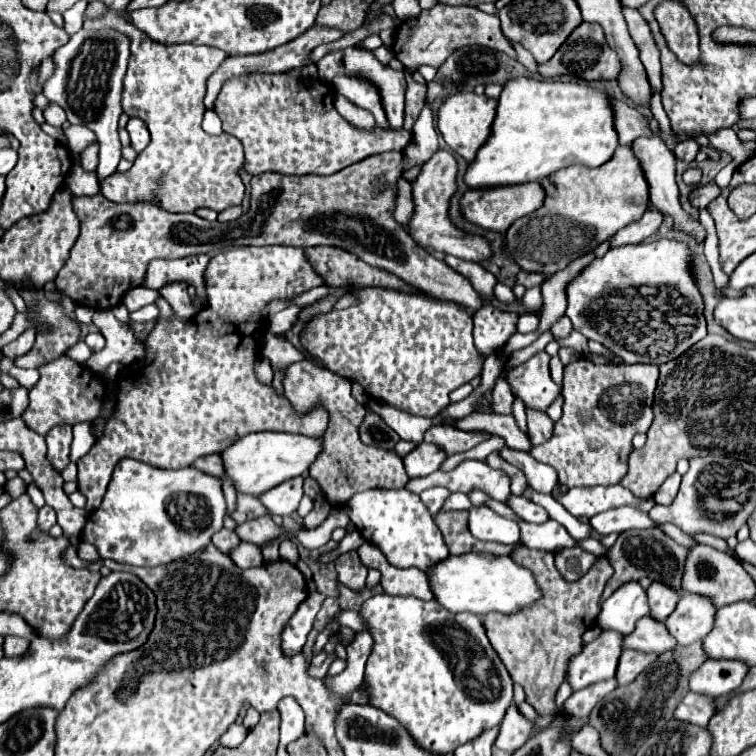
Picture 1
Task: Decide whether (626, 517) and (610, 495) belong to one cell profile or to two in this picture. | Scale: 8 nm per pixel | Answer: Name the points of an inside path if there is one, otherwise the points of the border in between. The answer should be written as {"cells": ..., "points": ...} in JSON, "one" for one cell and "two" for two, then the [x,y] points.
{"cells":"two","points":[[589,518],[592,518],[595,514],[615,508],[622,508],[623,506],[633,507],[641,512],[648,513]]}

